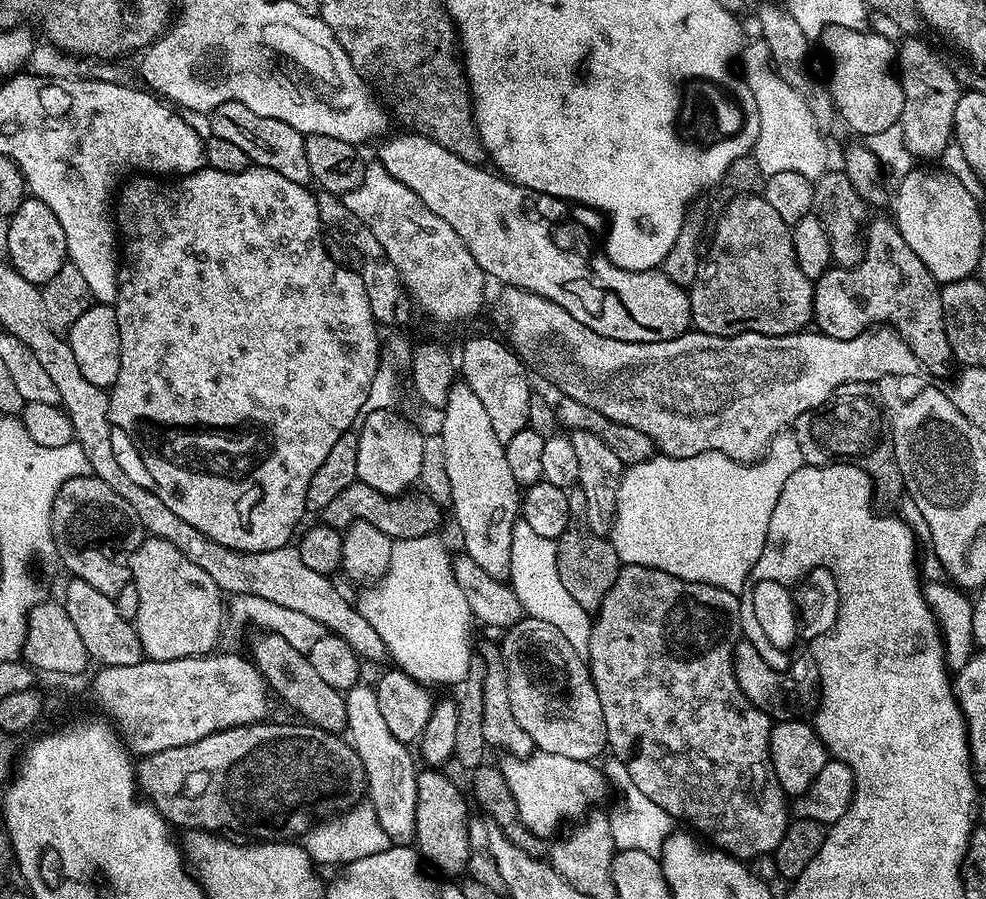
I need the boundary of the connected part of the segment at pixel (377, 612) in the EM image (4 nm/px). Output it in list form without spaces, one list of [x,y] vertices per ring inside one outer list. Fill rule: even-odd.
[[[439,535],[412,536],[400,538],[392,545],[392,554],[388,572],[379,582],[365,587],[358,599],[362,618],[374,626],[378,638],[386,646],[390,660],[395,667],[405,672],[411,680],[417,680],[425,686],[447,684],[453,686],[462,682],[470,670],[472,651],[472,624],[474,617],[466,602],[462,589],[455,581],[453,557],[448,556],[448,548],[439,540]]]

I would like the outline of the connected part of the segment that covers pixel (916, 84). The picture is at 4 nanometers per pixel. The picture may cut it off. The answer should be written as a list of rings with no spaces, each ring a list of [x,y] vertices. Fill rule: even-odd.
[[[920,38],[905,39],[898,48],[898,75],[904,95],[899,126],[911,156],[917,161],[935,161],[953,143],[954,106],[958,106],[962,87],[947,62],[930,45],[916,39]]]

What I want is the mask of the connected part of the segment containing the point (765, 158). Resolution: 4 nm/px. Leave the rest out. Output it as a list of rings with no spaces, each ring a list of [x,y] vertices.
[[[763,38],[755,39],[749,39],[742,49],[742,64],[744,60],[742,80],[750,86],[754,102],[758,102],[760,129],[754,149],[756,167],[765,177],[794,170],[802,174],[802,178],[814,182],[830,168],[828,148],[820,137],[821,129],[810,114],[800,92],[790,87],[776,72],[770,46],[766,46]]]

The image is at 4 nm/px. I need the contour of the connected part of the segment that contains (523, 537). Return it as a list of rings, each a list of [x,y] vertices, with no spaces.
[[[517,522],[512,531],[510,570],[507,579],[512,590],[517,594],[523,611],[529,617],[541,619],[554,626],[555,630],[558,630],[570,645],[574,646],[580,656],[587,657],[593,617],[586,610],[582,610],[578,602],[574,602],[566,586],[562,586],[562,578],[558,578],[556,541],[542,538],[542,534],[530,530],[530,526]]]

